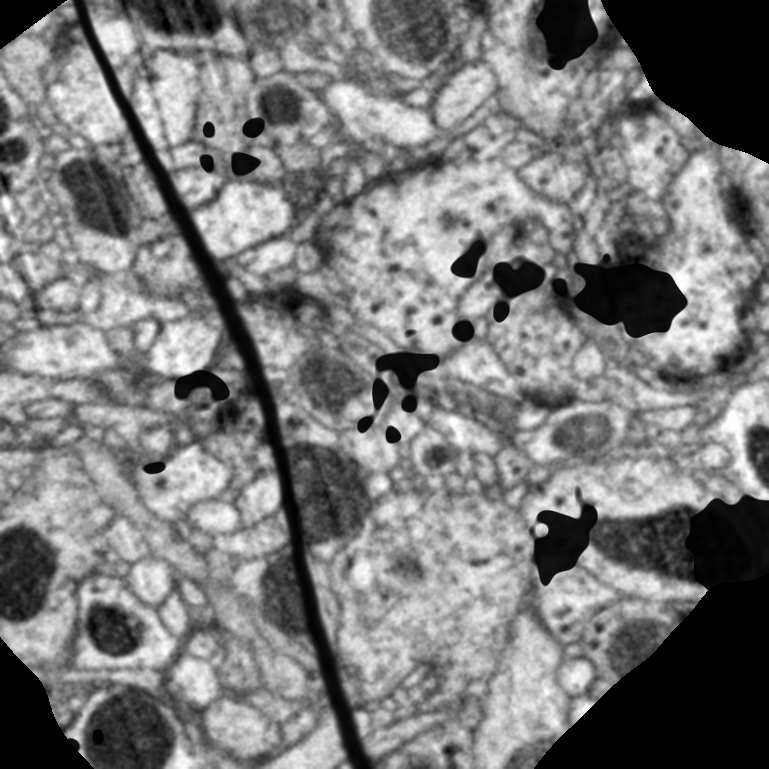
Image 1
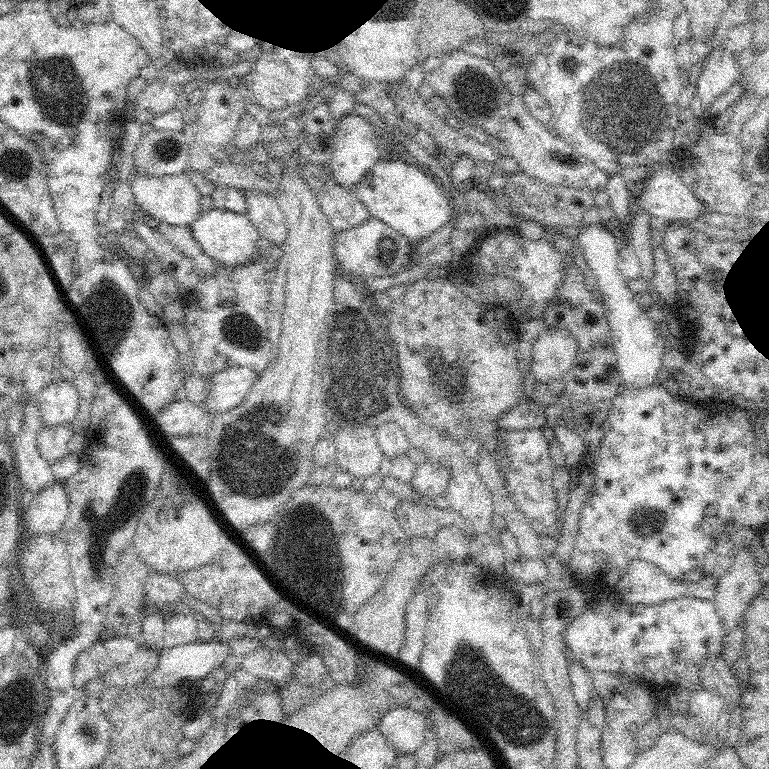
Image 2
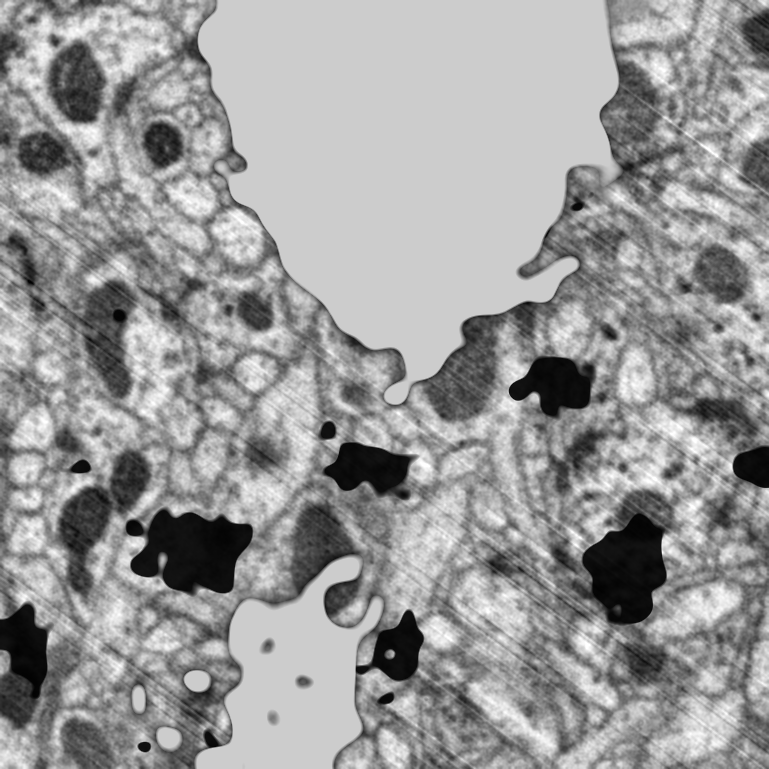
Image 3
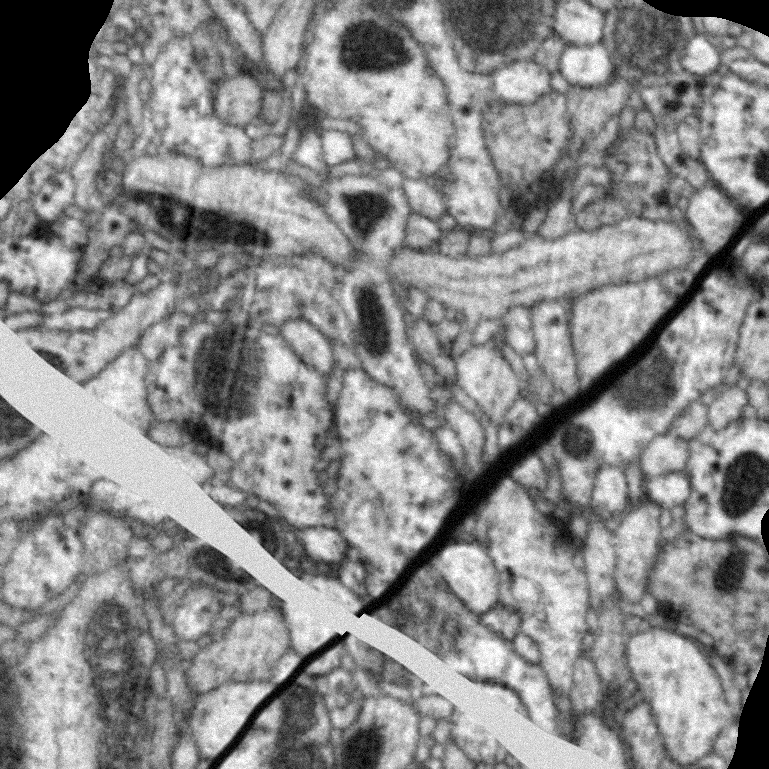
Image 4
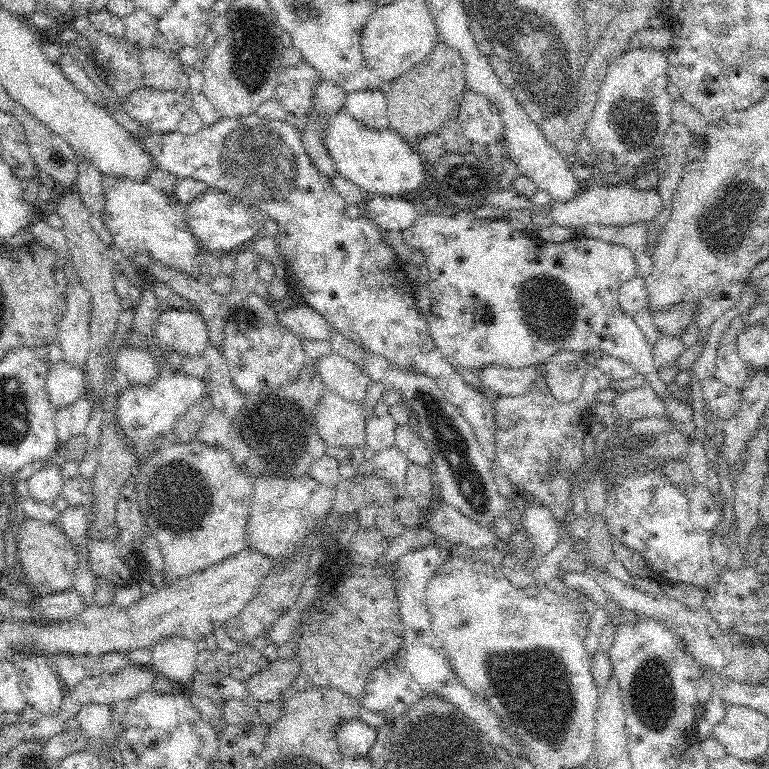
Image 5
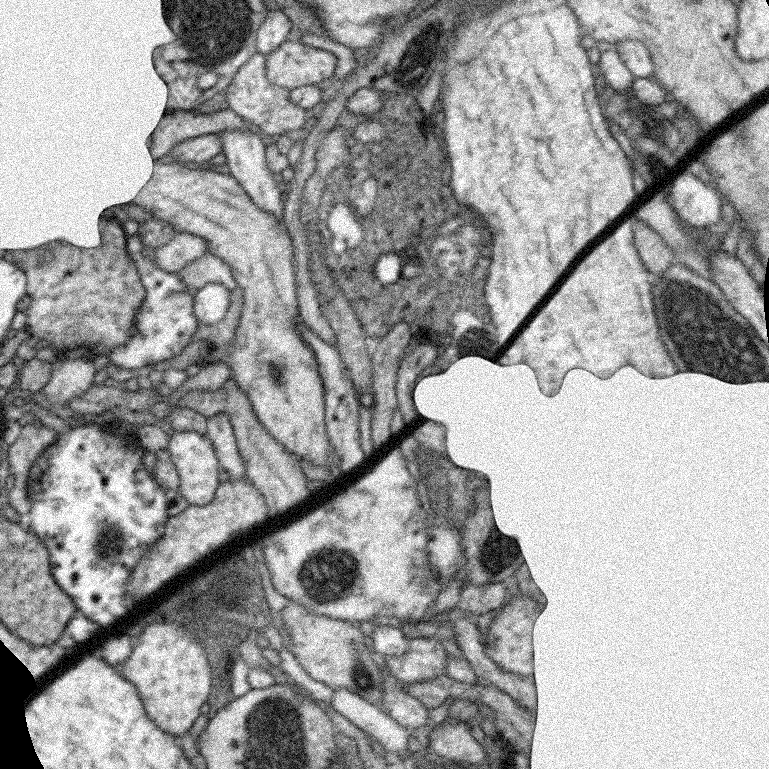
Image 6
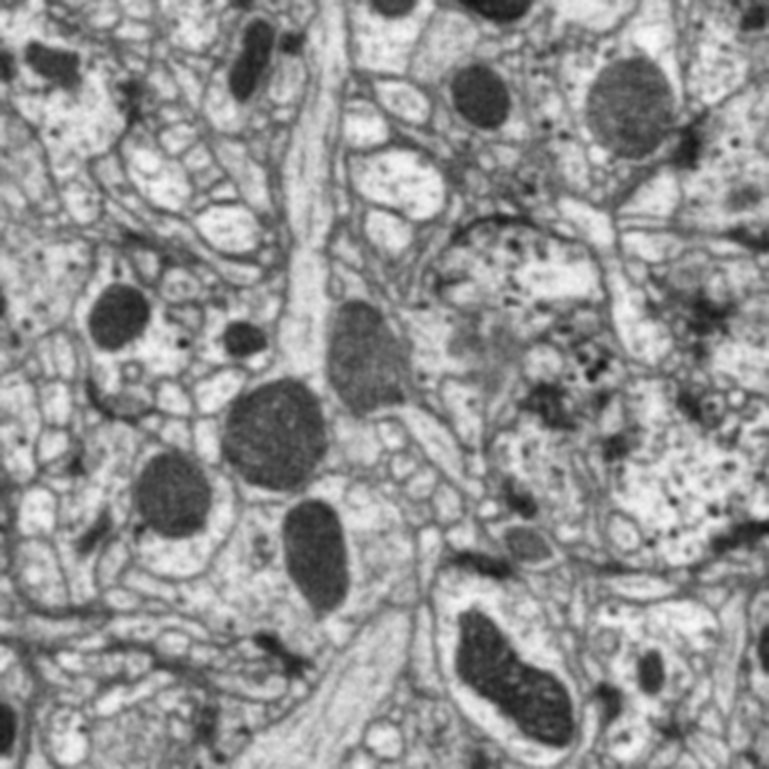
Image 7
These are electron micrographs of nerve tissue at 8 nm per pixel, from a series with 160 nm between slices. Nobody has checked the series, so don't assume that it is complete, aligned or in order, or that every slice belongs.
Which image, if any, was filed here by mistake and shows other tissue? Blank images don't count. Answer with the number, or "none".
6

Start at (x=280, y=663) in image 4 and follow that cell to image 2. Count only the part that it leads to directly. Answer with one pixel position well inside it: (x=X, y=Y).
(x=356, y=153)

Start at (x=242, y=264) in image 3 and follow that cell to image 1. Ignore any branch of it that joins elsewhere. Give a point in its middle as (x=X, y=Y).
(x=185, y=349)

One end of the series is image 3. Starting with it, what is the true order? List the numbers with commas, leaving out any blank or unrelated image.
3, 2, 7, 1, 5, 4

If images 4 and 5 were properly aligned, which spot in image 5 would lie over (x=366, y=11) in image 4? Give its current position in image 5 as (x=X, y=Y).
(x=553, y=709)

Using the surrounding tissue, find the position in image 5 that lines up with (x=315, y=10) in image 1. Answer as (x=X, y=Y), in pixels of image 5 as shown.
(x=563, y=47)

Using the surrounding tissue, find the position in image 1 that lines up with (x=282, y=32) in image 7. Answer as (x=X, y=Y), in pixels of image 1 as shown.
(x=107, y=160)

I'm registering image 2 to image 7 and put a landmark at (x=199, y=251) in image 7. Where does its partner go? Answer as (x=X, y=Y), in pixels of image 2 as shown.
(x=191, y=258)

